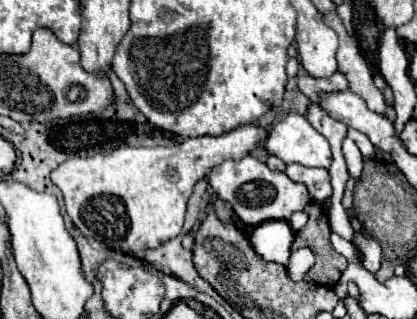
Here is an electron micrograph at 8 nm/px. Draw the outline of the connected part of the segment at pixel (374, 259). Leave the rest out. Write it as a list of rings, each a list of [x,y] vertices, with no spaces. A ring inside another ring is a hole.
[[[356,233],[354,237],[354,245],[364,253],[362,265],[376,273],[380,269],[380,245],[374,239],[364,239],[360,233]]]

